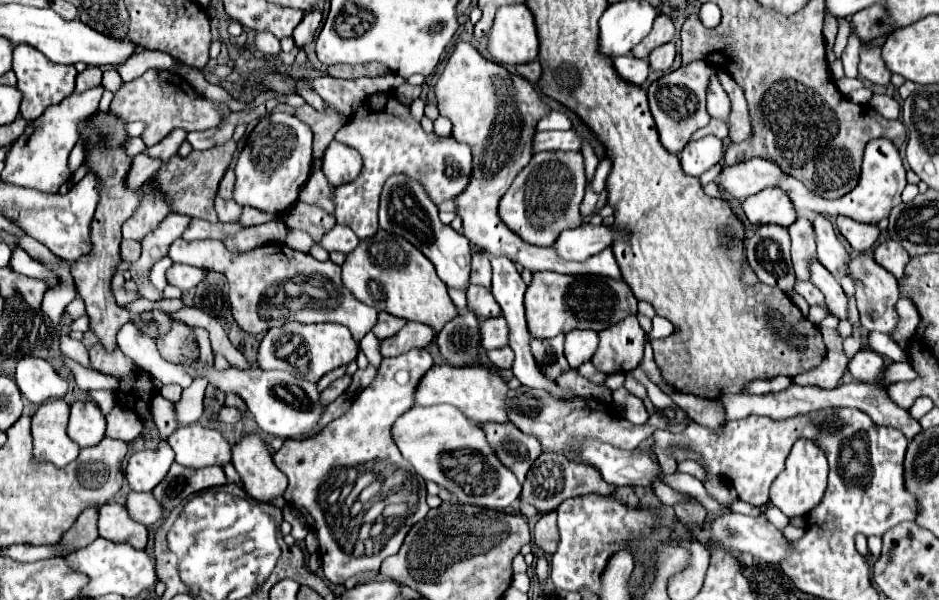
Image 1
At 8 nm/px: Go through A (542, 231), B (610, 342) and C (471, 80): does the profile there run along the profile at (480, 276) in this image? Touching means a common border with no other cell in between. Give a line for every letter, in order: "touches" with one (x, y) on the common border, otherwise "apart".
A: apart
B: apart
C: touches (482, 250)

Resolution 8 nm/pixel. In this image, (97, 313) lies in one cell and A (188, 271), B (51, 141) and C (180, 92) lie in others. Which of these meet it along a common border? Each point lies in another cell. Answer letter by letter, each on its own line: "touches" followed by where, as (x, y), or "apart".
A: apart
B: touches (83, 121)
C: touches (119, 116)

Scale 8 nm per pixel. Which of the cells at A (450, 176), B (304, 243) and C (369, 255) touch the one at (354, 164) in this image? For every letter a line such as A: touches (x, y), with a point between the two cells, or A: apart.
A: touches (359, 156)
B: apart
C: apart

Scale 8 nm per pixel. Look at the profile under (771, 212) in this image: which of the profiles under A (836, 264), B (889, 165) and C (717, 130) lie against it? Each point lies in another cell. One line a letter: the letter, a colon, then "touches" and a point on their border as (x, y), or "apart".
A: apart
B: touches (789, 198)
C: apart

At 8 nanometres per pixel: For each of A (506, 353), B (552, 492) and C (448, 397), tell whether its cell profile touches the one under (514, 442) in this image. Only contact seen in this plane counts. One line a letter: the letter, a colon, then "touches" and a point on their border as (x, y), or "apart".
A: apart
B: touches (531, 466)
C: touches (495, 422)

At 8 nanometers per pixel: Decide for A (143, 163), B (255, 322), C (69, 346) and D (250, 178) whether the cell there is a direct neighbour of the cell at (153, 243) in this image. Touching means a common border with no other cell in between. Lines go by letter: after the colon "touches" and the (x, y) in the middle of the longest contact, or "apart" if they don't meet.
A: apart
B: touches (171, 244)
C: apart
D: apart

